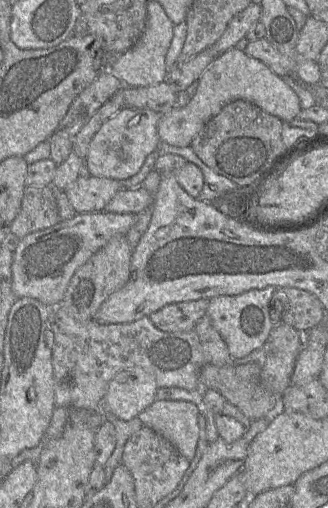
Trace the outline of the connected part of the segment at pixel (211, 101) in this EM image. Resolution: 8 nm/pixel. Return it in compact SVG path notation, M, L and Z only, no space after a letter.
M232 47L218 55L202 73L198 79L197 91L186 106L173 107L160 115L157 126L160 140L180 148L191 146L192 140L206 123L225 105L235 100L249 101L283 122L297 118L302 109L297 94L282 77L263 62Z

